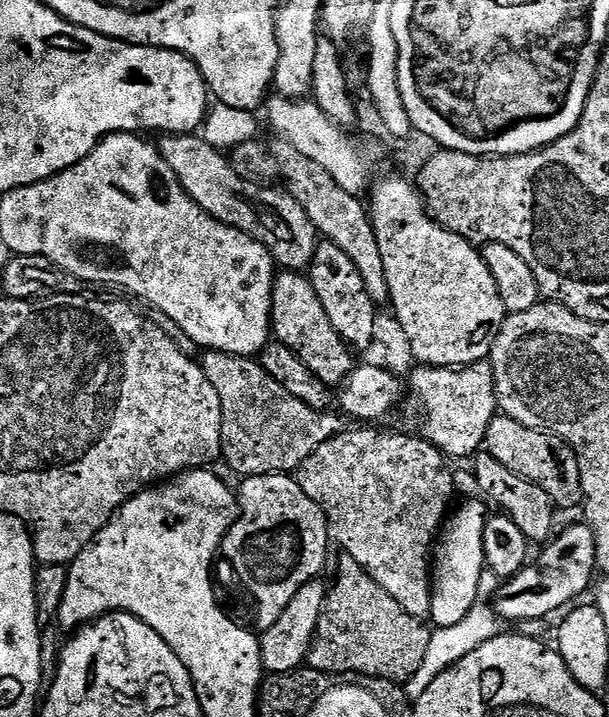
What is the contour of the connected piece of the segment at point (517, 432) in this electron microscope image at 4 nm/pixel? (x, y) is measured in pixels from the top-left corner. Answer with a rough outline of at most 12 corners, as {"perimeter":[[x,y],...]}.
{"perimeter":[[497,414],[484,448],[542,486],[557,509],[583,501],[578,458],[560,436]]}

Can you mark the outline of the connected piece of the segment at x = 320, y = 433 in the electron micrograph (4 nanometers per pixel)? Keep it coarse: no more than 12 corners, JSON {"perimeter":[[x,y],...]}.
{"perimeter":[[211,350],[222,460],[240,478],[295,473],[345,431],[255,359]]}

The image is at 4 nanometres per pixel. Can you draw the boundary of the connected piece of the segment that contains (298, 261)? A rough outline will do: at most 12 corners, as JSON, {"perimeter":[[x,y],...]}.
{"perimeter":[[164,134],[166,166],[218,222],[304,270],[318,243],[283,187],[261,186],[200,134]]}

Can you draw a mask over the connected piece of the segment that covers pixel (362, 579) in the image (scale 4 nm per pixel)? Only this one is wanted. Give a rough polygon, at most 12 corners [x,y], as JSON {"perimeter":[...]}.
{"perimeter":[[350,554],[307,667],[405,685],[433,629]]}

